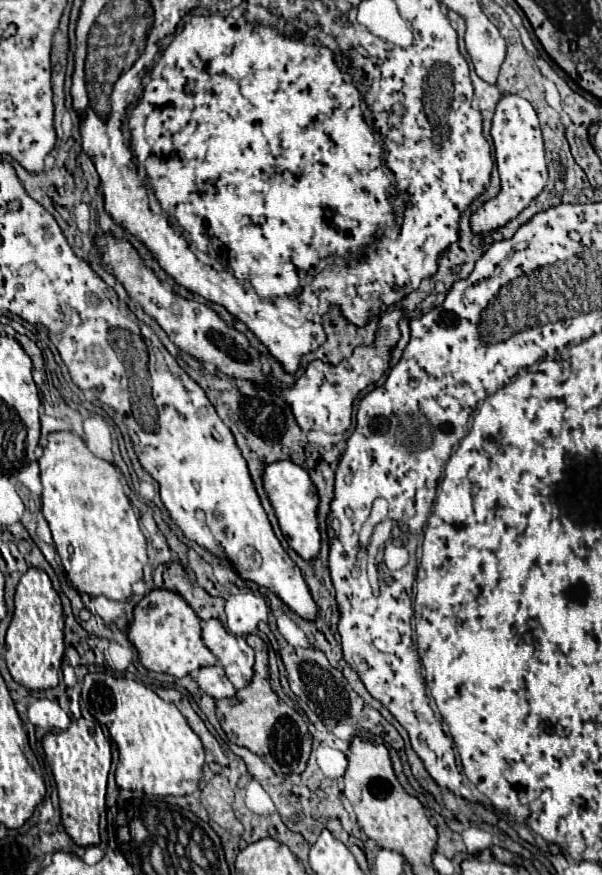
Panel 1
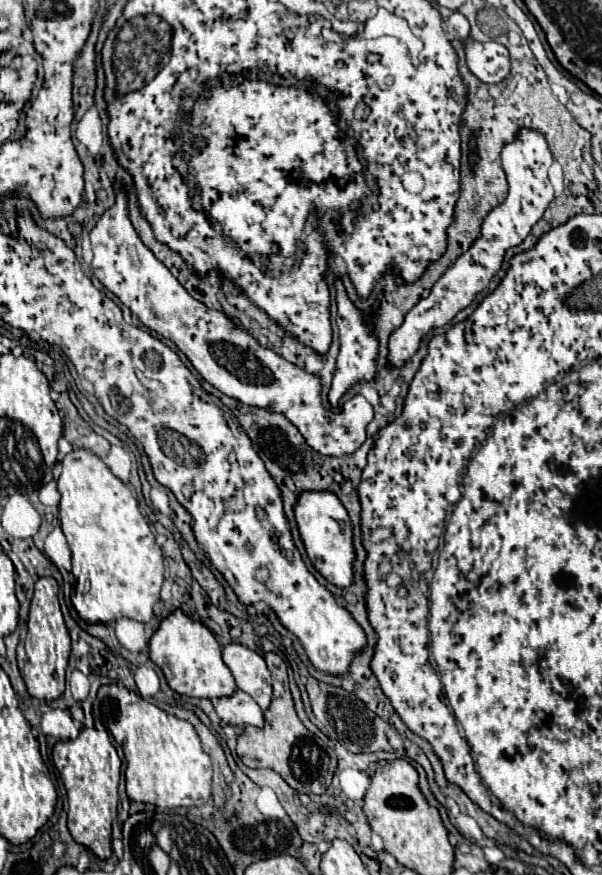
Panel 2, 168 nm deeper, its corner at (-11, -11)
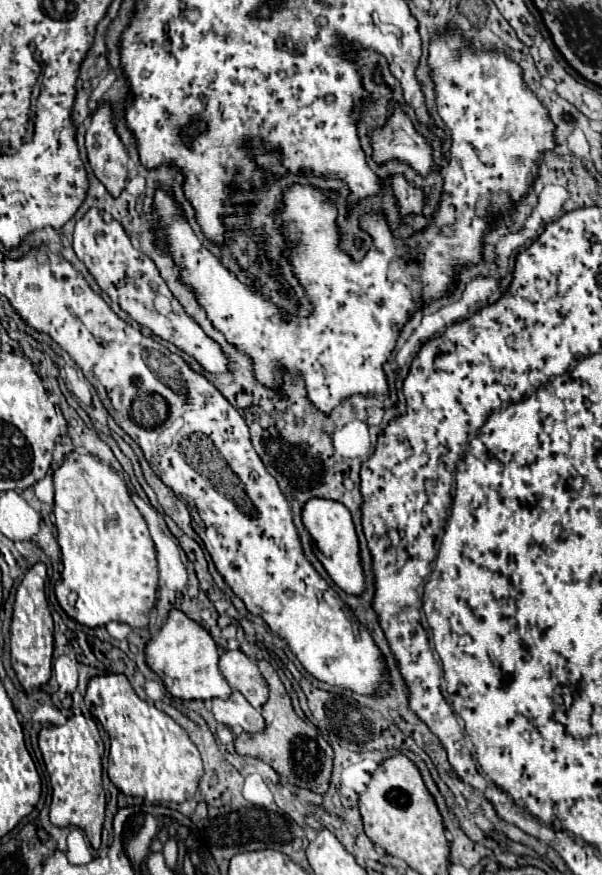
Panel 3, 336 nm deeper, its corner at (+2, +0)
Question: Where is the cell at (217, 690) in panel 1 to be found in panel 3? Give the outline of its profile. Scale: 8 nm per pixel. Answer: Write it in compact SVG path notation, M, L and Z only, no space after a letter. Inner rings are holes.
M234 692L228 700L220 700L220 698L212 700L212 714L216 722L228 728L236 728L252 734L264 732L266 728L260 710L252 708L240 692Z

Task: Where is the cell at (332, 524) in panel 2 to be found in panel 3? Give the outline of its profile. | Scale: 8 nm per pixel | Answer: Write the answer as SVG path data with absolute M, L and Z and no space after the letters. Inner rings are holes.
M314 498L314 500L308 500L306 508L302 510L302 520L304 520L304 526L308 528L308 532L312 536L316 550L320 552L318 560L324 564L330 578L344 592L360 596L366 590L364 568L362 568L362 560L360 560L360 544L358 544L356 528L354 528L354 522L352 522L348 508L344 504L334 502L334 500Z

